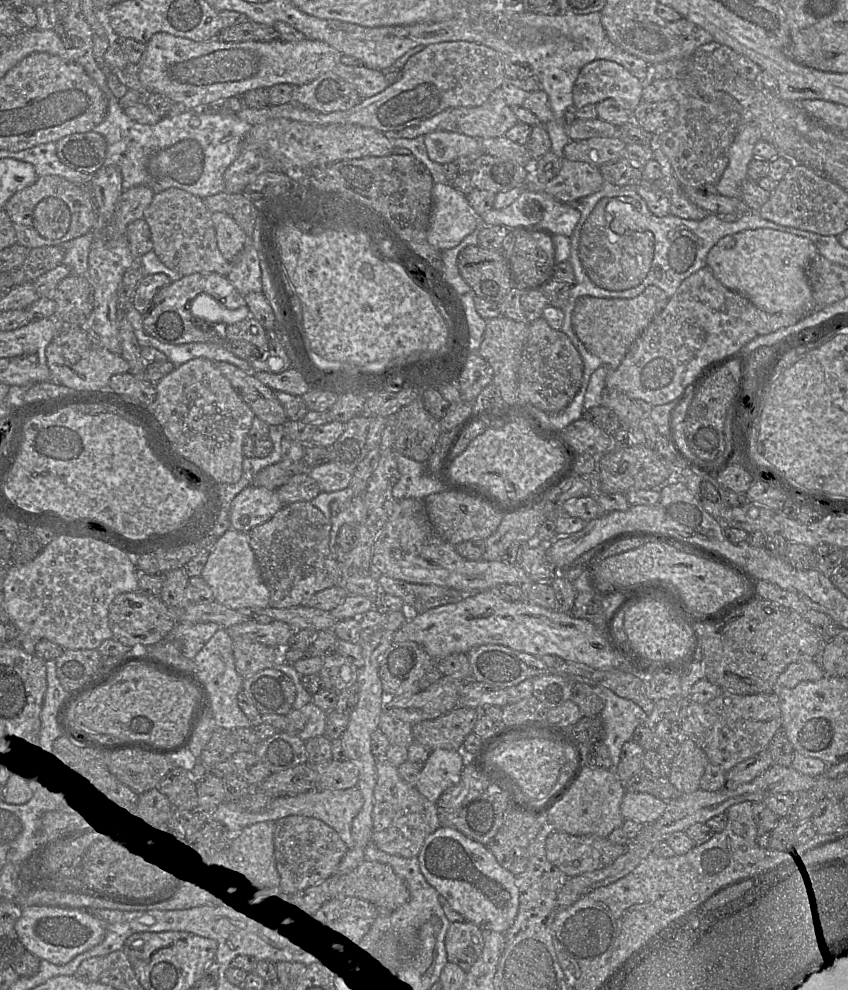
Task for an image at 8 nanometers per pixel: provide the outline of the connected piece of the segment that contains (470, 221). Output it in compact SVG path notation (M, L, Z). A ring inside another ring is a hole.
M435 183L432 188L432 209L427 230L427 240L439 251L457 246L478 225L479 217L469 205L467 197L456 191L451 183Z

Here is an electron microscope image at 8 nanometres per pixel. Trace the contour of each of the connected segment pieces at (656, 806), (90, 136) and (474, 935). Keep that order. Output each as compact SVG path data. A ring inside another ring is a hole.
M626 792L621 803L621 815L624 820L651 825L662 816L667 805L667 801L648 793Z
M93 131L68 135L56 142L61 163L86 174L94 174L104 166L106 150L104 137Z
M470 922L451 923L444 940L448 963L467 973L483 949L482 929Z

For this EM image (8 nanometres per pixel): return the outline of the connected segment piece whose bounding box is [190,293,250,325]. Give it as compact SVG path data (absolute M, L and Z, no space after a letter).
M200 293L191 301L190 312L192 316L203 321L226 325L235 324L250 316L247 306L230 310L206 293Z

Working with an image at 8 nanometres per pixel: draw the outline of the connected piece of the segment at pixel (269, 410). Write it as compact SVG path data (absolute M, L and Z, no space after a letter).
M220 361L213 363L257 418L269 426L284 424L287 421L285 410L272 389L233 364Z

